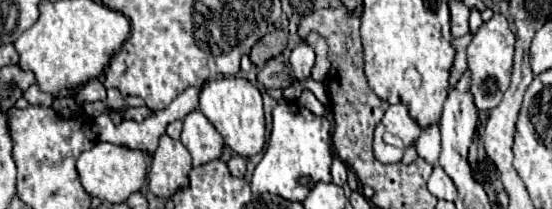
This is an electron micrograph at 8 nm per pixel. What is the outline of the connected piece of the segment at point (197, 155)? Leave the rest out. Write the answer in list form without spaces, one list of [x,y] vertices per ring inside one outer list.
[[[193,111],[191,115],[187,115],[187,119],[183,121],[181,141],[193,157],[193,167],[219,159],[223,151],[221,135],[201,111]]]

